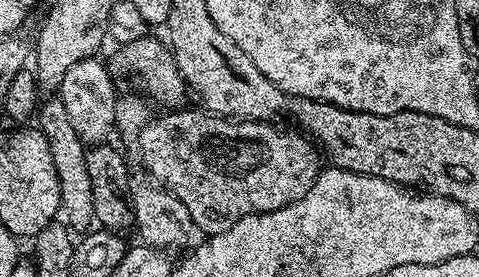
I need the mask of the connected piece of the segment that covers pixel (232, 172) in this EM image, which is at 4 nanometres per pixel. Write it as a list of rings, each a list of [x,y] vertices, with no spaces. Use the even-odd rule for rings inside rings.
[[[184,109],[168,110],[166,113],[163,113],[167,115],[161,116],[160,119],[159,119],[159,116],[152,118],[150,123],[145,124],[145,126],[141,128],[141,130],[138,132],[138,135],[137,135],[137,138],[139,138],[139,155],[141,158],[143,158],[144,169],[147,170],[148,173],[151,174],[152,177],[156,179],[156,181],[154,180],[154,182],[156,184],[162,185],[164,188],[166,188],[168,191],[170,191],[172,194],[176,195],[180,199],[181,204],[185,205],[185,207],[188,209],[189,217],[192,218],[194,226],[198,229],[200,227],[200,229],[204,231],[202,233],[204,236],[210,237],[210,236],[216,235],[217,233],[221,233],[225,229],[229,229],[230,227],[232,227],[233,224],[236,223],[237,221],[241,221],[247,215],[259,215],[261,214],[262,211],[276,211],[277,209],[281,209],[282,207],[287,207],[293,201],[297,201],[298,199],[300,199],[301,196],[305,194],[309,190],[309,188],[312,187],[312,185],[314,185],[315,179],[317,178],[321,170],[321,164],[319,164],[319,155],[321,159],[321,151],[320,151],[320,148],[316,146],[316,144],[312,142],[312,140],[308,138],[306,134],[303,134],[304,135],[303,136],[303,135],[298,135],[298,133],[295,131],[278,131],[278,129],[275,128],[273,125],[274,122],[271,122],[271,121],[260,121],[258,119],[233,119],[230,117],[224,117],[222,115],[213,115],[211,114],[210,111],[204,111],[202,109],[196,109],[196,111],[183,111],[183,110]]]

